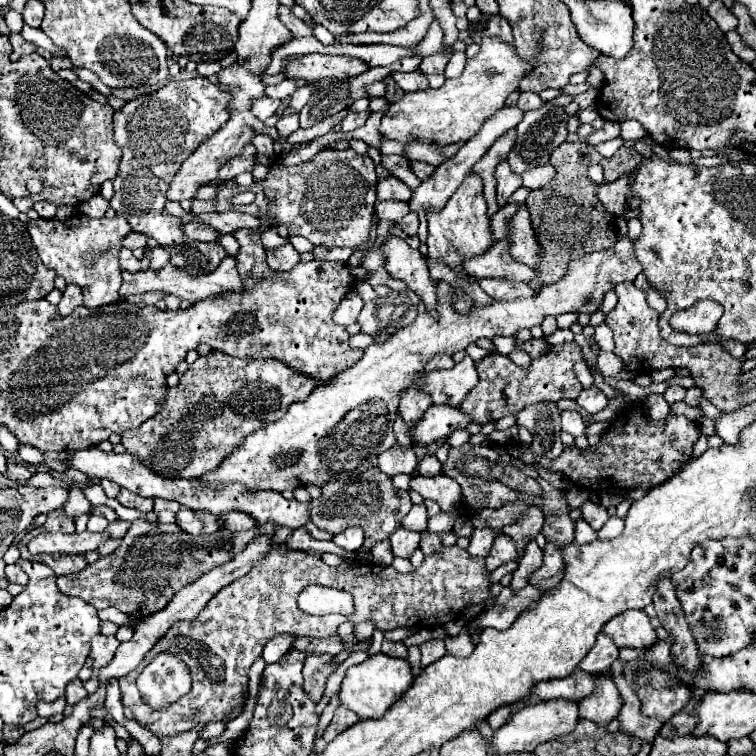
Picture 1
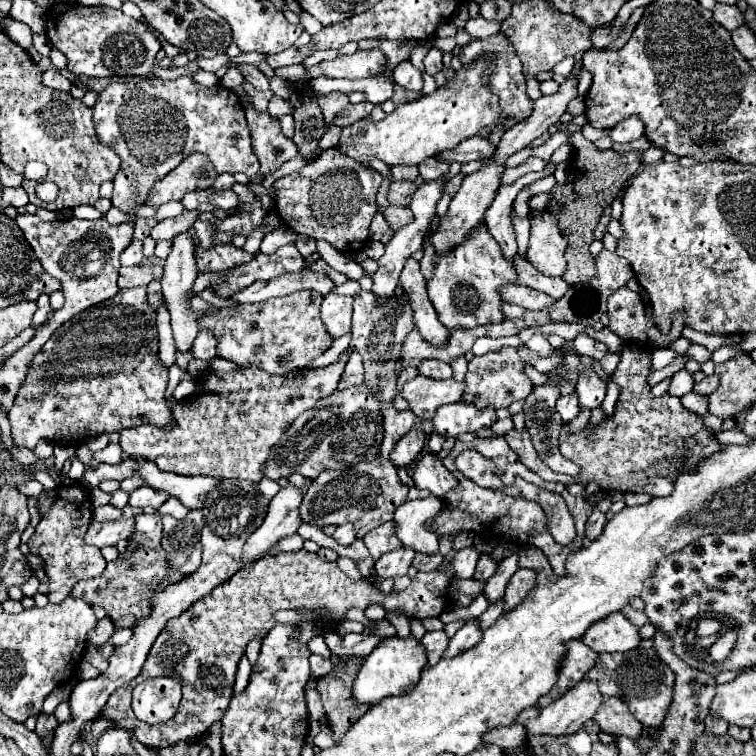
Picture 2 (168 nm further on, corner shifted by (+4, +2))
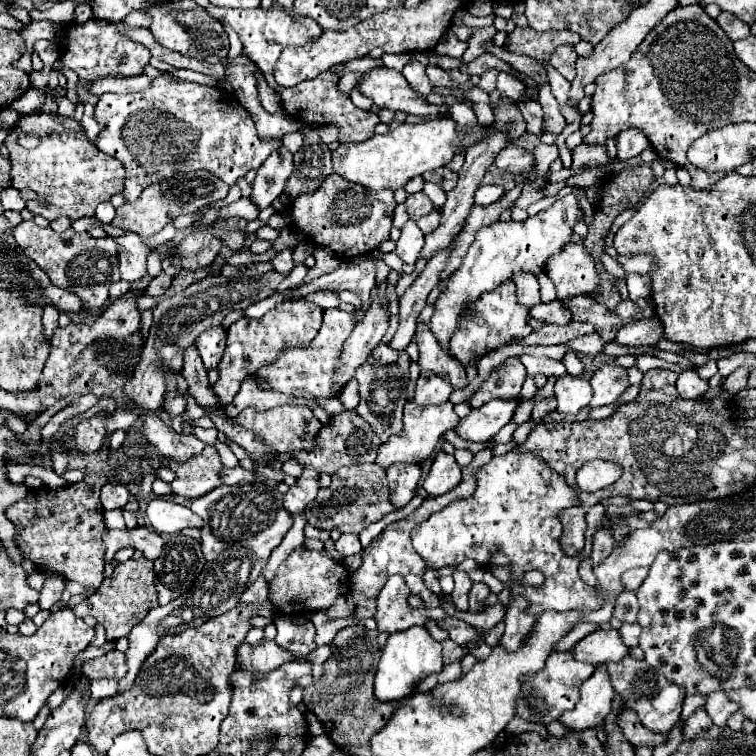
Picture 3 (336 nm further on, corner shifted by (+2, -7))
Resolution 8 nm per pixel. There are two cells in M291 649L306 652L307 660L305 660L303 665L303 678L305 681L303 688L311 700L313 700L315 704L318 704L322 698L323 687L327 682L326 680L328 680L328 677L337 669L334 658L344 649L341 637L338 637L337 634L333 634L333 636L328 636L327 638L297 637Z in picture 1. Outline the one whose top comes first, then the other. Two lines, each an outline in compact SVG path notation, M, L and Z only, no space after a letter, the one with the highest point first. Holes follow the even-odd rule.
M333 634L333 636L328 636L327 638L297 637L291 649L306 652L306 655L315 653L337 656L343 651L344 647L341 637Z
M331 654L307 655L303 665L304 691L308 693L315 704L320 702L323 694L323 687L328 677L337 669L335 656Z

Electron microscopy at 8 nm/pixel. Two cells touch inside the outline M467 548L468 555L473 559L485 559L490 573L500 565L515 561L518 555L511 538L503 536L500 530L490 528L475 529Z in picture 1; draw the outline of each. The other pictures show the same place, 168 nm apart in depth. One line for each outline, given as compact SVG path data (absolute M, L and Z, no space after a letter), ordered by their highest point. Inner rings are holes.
M475 529L467 547L468 555L473 559L486 559L496 535L500 534L501 531L495 529Z
M503 534L496 535L496 539L494 539L492 547L490 547L490 552L485 559L485 566L491 573L493 570L496 570L498 566L515 561L517 555L518 549L516 549L511 538L503 536Z

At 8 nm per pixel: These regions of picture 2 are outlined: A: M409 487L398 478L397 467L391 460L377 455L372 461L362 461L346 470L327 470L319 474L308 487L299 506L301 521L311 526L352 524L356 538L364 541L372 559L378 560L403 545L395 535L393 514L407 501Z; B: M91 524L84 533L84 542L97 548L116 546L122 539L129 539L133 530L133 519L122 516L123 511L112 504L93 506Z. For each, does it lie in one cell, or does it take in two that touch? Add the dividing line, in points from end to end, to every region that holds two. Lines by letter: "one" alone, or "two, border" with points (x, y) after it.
A: two, border (392, 521), (388, 520), (373, 527), (361, 539)
B: two, border (122, 517), (111, 520), (92, 520)

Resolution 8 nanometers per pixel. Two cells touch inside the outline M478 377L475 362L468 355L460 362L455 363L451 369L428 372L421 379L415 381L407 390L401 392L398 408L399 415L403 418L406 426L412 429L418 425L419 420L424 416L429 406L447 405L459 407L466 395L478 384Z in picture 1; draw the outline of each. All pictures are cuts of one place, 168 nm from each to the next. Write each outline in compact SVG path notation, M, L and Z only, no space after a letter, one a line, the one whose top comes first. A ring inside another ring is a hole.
M467 355L451 369L428 372L414 385L432 398L433 405L459 407L478 384L478 377L475 362Z
M412 384L407 390L401 392L398 412L406 426L412 429L418 425L419 420L426 413L426 409L432 405L432 398L416 389L415 385Z

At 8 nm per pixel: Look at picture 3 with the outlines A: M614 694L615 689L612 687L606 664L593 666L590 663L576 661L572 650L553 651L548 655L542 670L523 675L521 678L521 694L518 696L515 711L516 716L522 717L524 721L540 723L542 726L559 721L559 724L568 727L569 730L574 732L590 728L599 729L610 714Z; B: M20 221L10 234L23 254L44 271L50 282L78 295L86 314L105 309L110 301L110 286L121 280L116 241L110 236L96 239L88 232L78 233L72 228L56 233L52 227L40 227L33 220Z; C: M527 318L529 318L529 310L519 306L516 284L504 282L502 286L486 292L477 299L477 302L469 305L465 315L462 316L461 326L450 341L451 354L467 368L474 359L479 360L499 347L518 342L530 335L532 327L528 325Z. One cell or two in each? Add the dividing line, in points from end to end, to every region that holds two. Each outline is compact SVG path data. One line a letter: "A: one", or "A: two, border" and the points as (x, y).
A: two, border (595, 666), (579, 687), (577, 702), (572, 708), (567, 709), (559, 720)
B: one
C: one

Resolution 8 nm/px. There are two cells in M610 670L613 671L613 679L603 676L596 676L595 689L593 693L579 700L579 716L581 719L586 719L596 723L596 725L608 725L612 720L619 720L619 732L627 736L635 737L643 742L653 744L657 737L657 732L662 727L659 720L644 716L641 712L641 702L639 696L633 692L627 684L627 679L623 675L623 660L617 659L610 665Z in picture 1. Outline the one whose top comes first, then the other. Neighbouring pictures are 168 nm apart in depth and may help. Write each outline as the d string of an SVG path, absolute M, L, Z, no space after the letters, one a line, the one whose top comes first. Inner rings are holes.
M623 660L613 661L610 670L613 671L613 683L616 684L622 699L621 709L617 716L619 732L641 740L641 743L650 742L653 744L662 723L659 720L644 716L641 712L639 696L636 696L623 675Z
M596 676L596 679L593 693L577 702L579 716L606 727L612 720L617 719L622 699L613 679L603 676Z

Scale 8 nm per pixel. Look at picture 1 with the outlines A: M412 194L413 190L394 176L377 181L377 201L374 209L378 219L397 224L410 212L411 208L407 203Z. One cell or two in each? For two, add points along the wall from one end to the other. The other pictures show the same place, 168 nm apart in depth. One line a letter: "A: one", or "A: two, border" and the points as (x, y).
A: two, border (377, 200), (398, 199), (407, 202)

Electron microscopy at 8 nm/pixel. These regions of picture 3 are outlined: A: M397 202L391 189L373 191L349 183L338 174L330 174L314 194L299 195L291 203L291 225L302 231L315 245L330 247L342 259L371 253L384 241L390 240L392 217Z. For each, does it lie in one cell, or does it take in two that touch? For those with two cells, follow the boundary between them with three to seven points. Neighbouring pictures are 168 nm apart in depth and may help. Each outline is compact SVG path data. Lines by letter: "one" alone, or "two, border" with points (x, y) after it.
A: one

